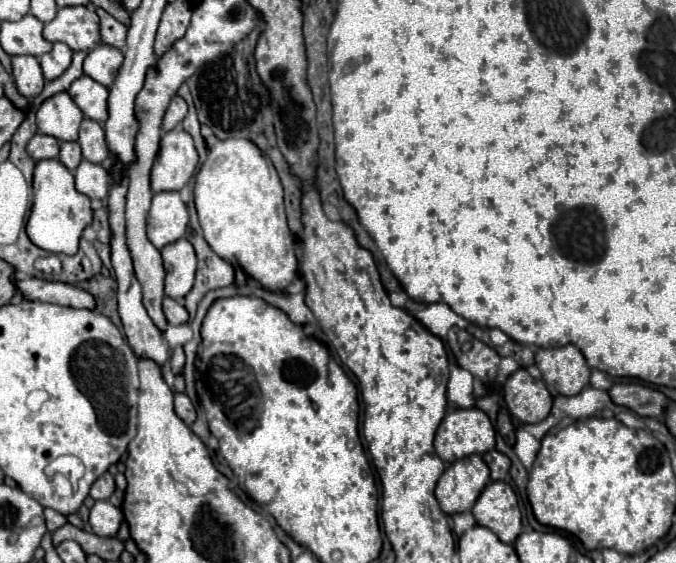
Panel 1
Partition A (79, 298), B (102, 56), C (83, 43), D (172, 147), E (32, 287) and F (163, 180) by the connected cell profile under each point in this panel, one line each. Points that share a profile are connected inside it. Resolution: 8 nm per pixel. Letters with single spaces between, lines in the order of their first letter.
A E
B
C
D F

